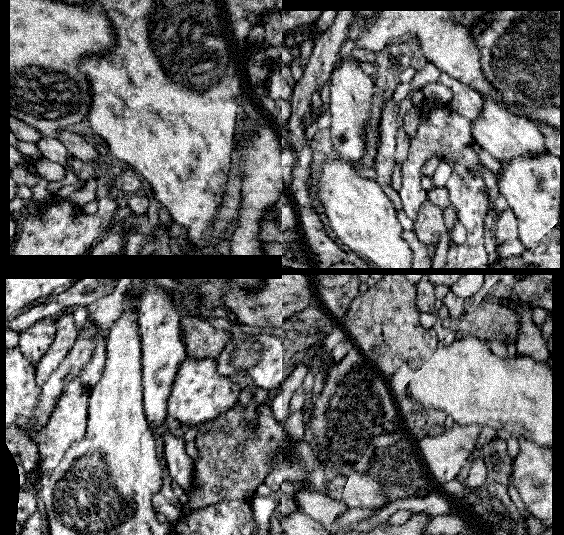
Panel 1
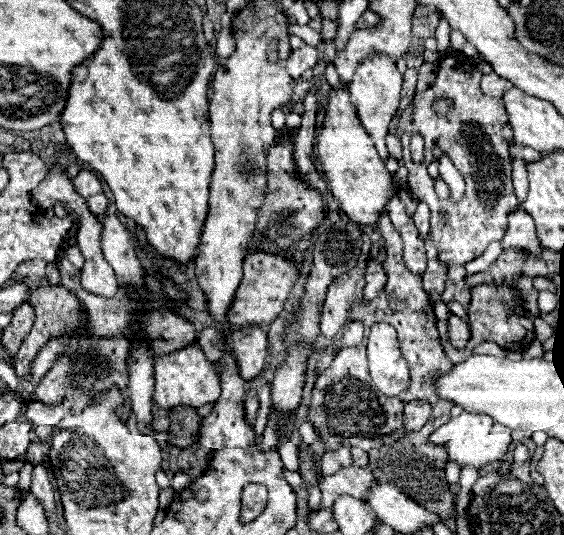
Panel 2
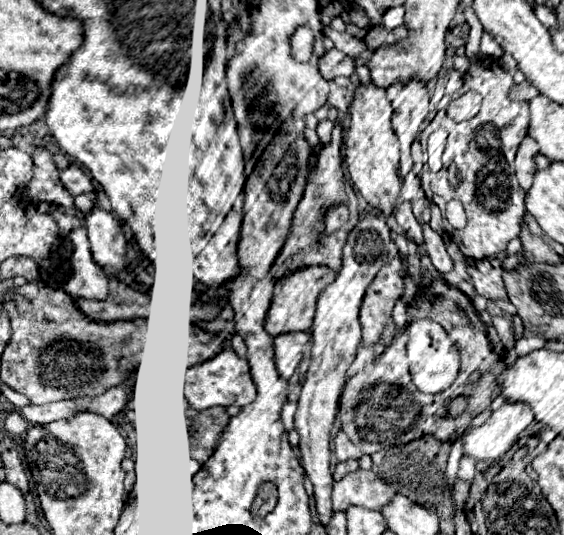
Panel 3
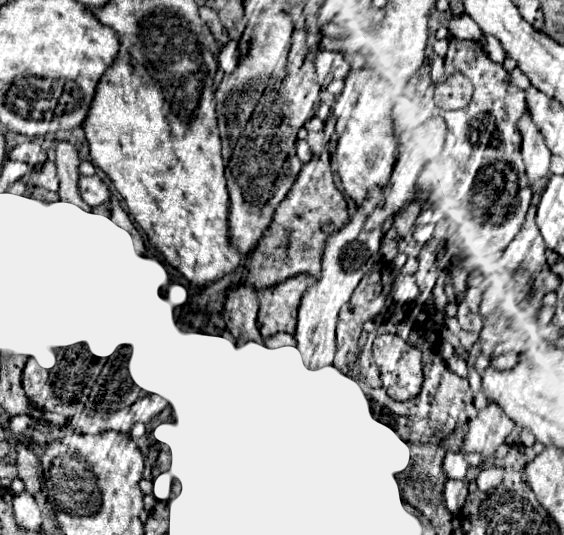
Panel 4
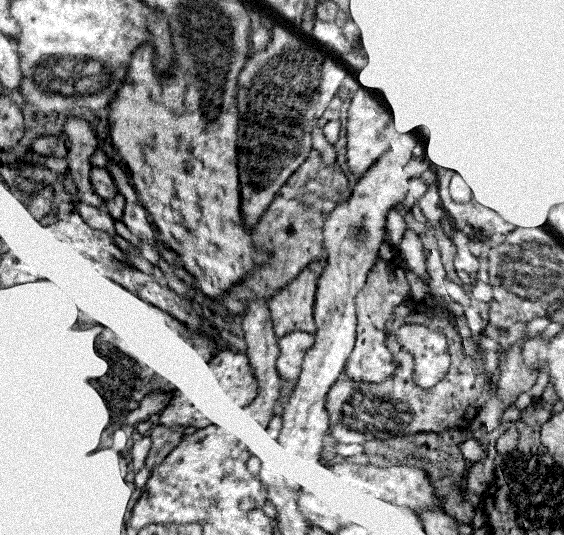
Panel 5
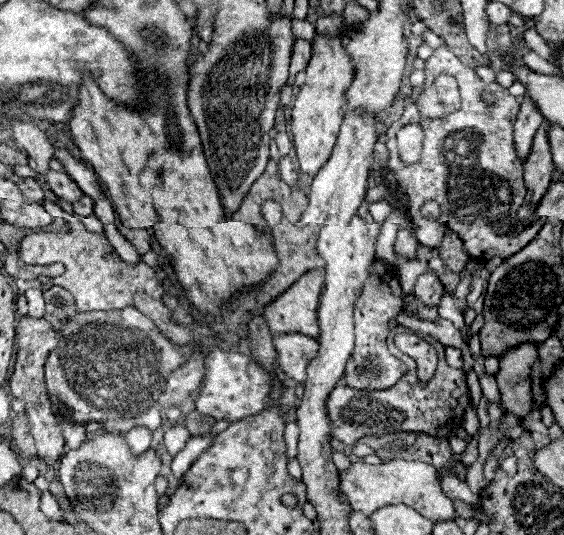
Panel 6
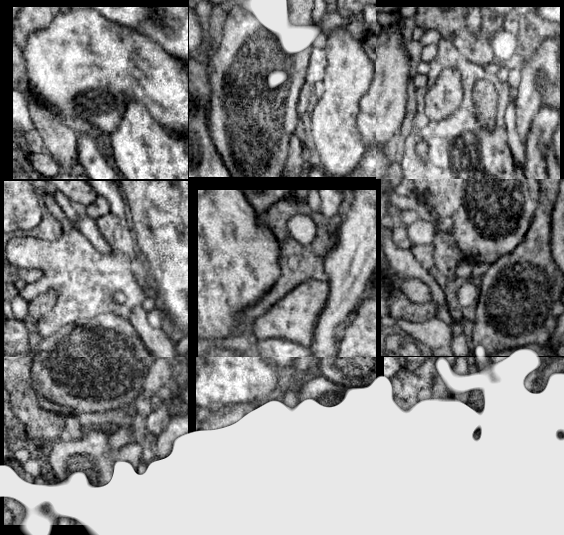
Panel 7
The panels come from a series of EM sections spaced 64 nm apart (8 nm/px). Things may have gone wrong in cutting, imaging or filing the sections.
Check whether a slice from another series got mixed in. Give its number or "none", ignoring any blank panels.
none

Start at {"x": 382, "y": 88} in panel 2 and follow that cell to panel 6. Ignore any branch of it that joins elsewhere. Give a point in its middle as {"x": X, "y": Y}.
{"x": 347, "y": 246}

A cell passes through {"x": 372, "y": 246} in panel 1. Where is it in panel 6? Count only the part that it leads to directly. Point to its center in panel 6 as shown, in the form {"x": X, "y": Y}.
{"x": 316, "y": 115}

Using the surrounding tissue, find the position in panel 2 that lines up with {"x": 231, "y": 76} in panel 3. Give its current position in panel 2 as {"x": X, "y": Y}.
{"x": 210, "y": 98}

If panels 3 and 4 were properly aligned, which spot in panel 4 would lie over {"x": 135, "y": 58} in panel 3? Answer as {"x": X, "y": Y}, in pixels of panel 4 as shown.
{"x": 151, "y": 81}

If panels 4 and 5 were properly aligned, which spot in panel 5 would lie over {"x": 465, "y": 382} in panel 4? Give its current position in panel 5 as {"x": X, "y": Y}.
{"x": 483, "y": 345}

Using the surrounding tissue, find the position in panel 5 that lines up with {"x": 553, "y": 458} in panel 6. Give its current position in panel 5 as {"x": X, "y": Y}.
{"x": 553, "y": 432}

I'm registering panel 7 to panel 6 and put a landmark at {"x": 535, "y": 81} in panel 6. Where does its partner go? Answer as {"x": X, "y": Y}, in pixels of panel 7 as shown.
{"x": 532, "y": 69}

